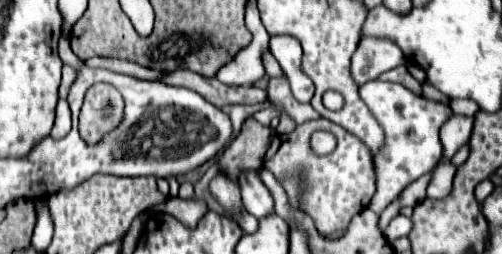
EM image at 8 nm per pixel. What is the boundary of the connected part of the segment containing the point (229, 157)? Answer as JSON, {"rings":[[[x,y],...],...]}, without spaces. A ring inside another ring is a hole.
{"rings":[[[246,118],[240,134],[232,140],[230,148],[226,148],[224,154],[218,158],[222,174],[232,180],[238,180],[242,170],[260,168],[274,134],[276,132],[270,126],[264,126],[254,118]]]}

